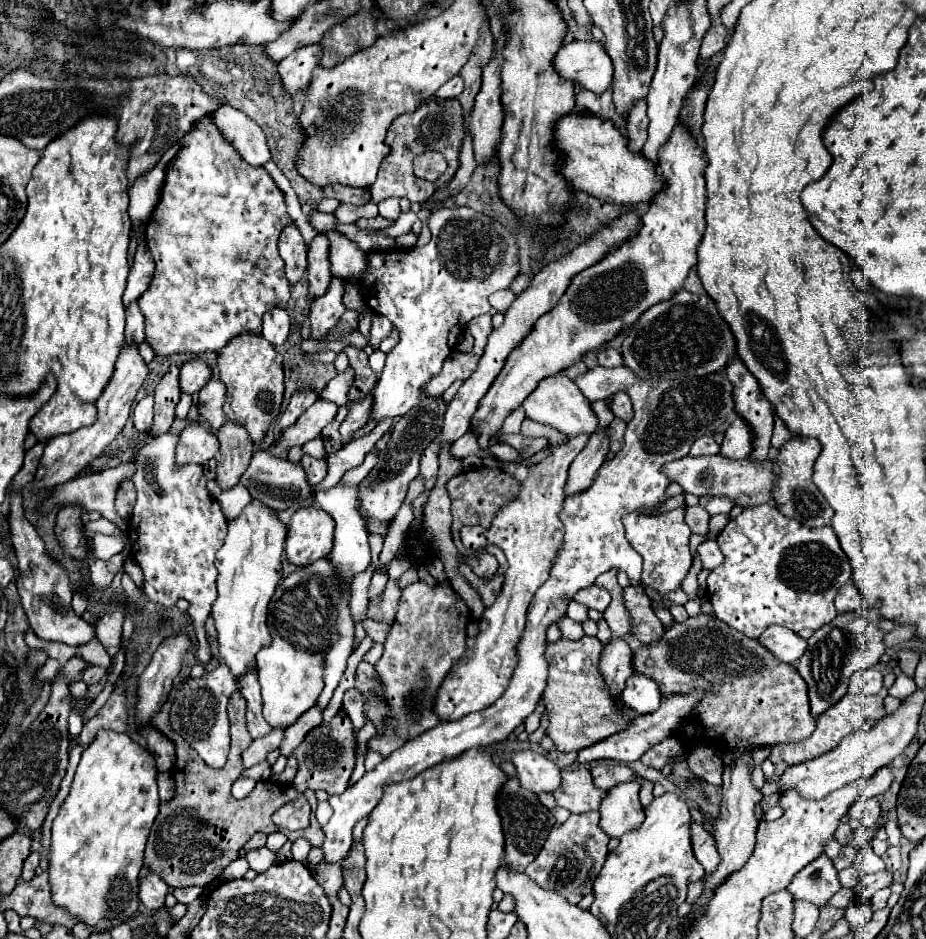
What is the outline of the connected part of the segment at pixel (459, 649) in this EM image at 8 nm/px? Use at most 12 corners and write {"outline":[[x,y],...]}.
{"outline":[[452,587],[402,589],[376,663],[390,755],[440,723],[434,695],[464,653]]}

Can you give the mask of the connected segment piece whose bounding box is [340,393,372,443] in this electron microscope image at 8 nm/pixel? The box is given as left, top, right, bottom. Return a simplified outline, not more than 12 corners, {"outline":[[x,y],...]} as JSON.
{"outline":[[370,393],[346,405],[348,415],[340,425],[344,443],[366,425]]}

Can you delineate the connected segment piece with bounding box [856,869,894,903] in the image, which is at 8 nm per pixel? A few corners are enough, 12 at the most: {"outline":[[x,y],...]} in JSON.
{"outline":[[890,869],[864,875],[858,883],[862,903],[894,883]]}

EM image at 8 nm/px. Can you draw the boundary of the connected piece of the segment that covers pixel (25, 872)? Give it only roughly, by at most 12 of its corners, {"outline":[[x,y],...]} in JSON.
{"outline":[[32,851],[24,861],[22,879],[32,879],[40,863],[40,853]]}

